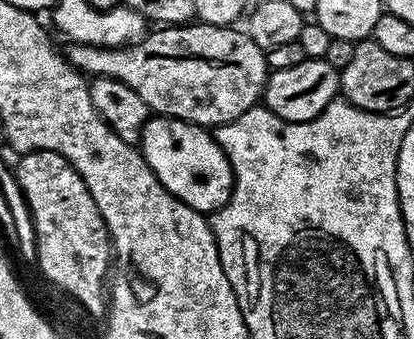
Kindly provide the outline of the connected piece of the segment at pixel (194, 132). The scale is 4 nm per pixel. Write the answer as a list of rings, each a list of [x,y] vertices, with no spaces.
[[[150,117],[141,130],[139,150],[157,180],[188,207],[202,213],[218,211],[233,192],[233,170],[216,138],[198,123]]]

